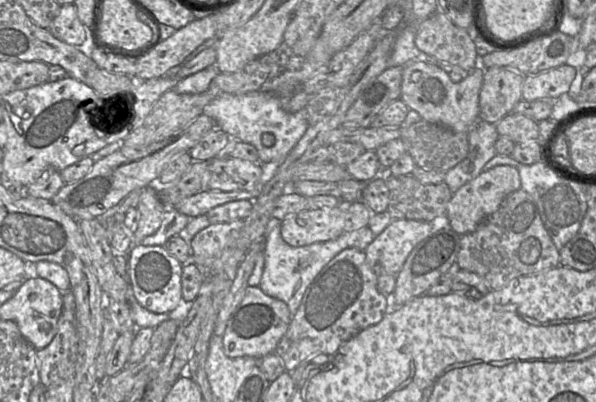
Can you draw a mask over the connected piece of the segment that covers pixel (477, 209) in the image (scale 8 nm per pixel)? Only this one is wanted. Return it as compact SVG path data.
M498 165L482 171L477 177L453 193L446 210L447 224L457 234L465 235L474 231L489 215L494 213L506 196L520 189L518 170L509 165Z

